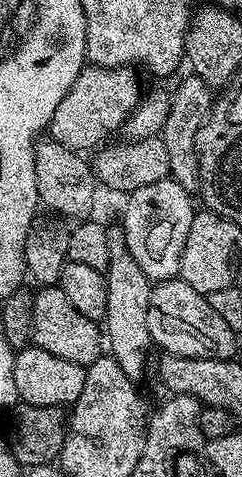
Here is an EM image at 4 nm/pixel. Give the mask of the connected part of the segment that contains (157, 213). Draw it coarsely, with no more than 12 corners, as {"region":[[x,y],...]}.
{"region":[[168,177],[129,191],[120,225],[151,283],[179,277],[196,206]]}

